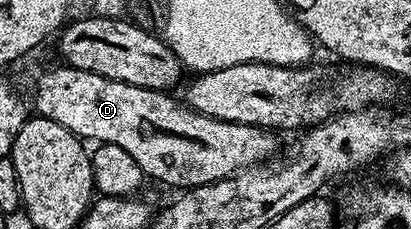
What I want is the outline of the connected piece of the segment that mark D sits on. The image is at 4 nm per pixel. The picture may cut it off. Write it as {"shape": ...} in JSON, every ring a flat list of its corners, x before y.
{"shape":[[67,66,48,68,32,84,35,111,48,120,66,126,85,142,117,144,138,162,149,181,173,184,176,190,197,188,218,182,237,172,273,159,276,152,275,131,215,120,178,102,164,90,153,90,102,78]]}

